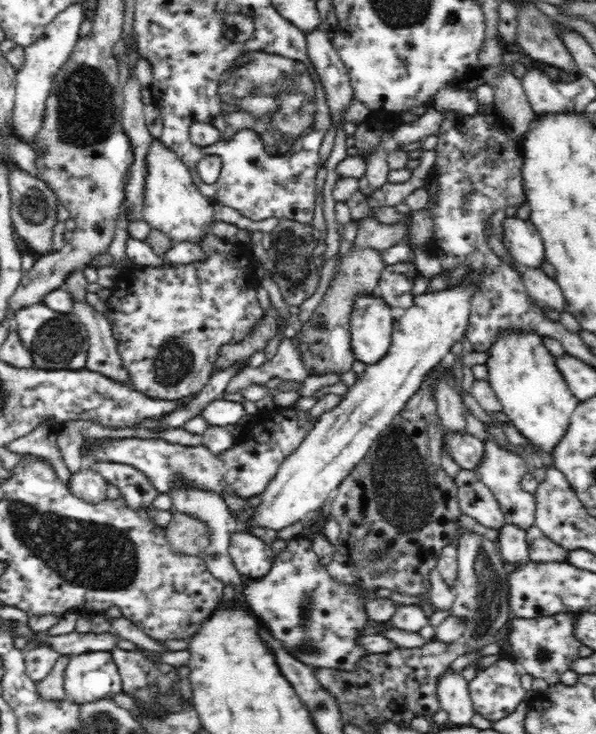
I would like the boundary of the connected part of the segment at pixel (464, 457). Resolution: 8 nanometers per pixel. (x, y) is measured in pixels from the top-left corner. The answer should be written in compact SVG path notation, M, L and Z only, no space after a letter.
M452 431L445 432L444 440L442 440L442 450L444 443L446 443L446 447L449 449L450 456L461 466L462 469L473 470L473 468L478 466L483 459L483 443L467 432L466 434L458 434Z

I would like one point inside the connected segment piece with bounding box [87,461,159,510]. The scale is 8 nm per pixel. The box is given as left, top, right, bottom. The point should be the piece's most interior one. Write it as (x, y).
(138, 490)

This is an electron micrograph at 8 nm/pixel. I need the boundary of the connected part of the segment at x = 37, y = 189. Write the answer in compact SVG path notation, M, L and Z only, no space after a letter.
M3 156L2 162L11 168L8 185L10 185L11 222L14 232L26 240L40 256L52 254L54 252L51 248L52 228L58 222L56 216L58 198L55 192L42 179L18 169L10 159Z

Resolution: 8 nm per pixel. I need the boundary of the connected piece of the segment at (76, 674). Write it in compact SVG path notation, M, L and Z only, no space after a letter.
M111 651L72 655L64 673L66 700L82 704L112 699L121 691L121 678Z

